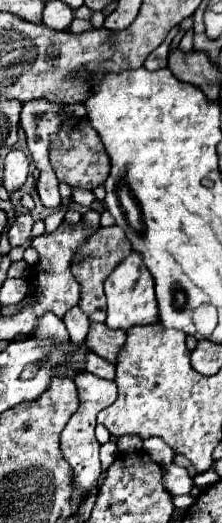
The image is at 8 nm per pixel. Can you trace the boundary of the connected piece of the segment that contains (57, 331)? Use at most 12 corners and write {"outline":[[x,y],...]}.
{"outline":[[55,315],[37,319],[35,339],[69,341],[65,323]]}

